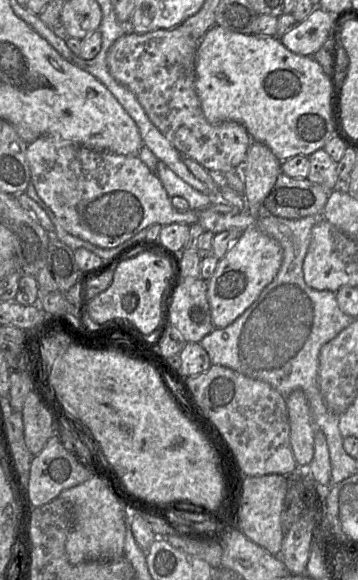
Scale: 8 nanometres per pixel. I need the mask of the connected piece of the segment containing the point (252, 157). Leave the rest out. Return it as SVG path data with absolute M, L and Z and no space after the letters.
M252 141L245 160L240 165L240 172L244 180L247 209L257 219L259 208L281 173L281 161L266 145Z

